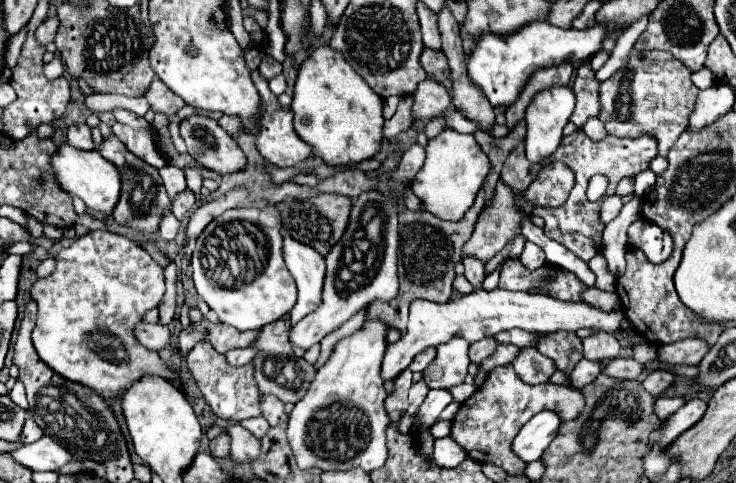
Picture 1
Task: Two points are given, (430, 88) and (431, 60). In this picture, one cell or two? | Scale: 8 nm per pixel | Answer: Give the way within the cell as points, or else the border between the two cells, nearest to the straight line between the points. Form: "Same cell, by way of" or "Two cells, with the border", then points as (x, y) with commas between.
Two cells, with the border (428, 76), (434, 77), (435, 79), (437, 79), (437, 81), (440, 81), (449, 91), (449, 93), (452, 94)

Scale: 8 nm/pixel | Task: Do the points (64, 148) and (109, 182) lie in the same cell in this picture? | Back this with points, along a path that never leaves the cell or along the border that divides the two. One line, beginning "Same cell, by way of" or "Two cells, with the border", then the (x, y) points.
Same cell, by way of (86, 171)

